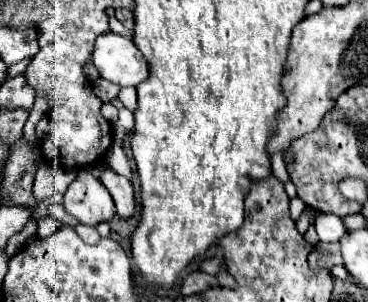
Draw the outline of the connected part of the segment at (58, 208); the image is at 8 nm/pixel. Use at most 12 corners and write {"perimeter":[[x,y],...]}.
{"perimeter":[[61,203],[49,205],[47,215],[69,227],[79,225]]}

